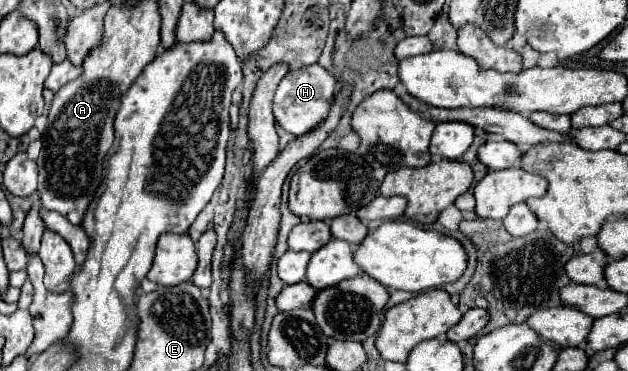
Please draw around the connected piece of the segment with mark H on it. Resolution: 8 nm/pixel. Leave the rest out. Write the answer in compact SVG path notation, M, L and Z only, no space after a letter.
M310 64L306 68L290 70L276 88L272 100L272 114L286 132L300 136L306 130L312 130L326 120L334 94L336 94L336 78L328 74L320 64Z

